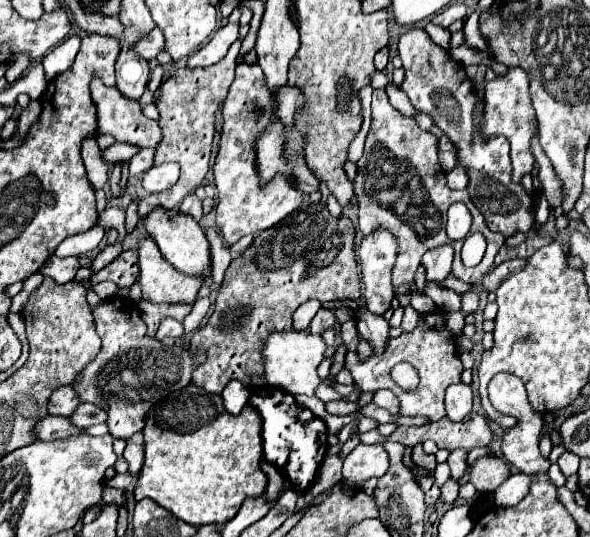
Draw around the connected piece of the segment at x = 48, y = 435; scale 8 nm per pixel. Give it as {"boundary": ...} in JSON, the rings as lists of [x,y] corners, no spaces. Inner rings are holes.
{"boundary":[[[47,415],[37,423],[37,429],[33,431],[35,439],[39,441],[53,441],[53,439],[61,439],[61,437],[69,437],[69,435],[81,435],[83,429],[73,427],[71,421],[67,417],[55,417],[55,415]]]}

